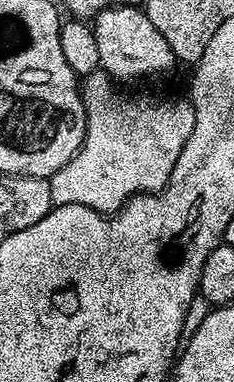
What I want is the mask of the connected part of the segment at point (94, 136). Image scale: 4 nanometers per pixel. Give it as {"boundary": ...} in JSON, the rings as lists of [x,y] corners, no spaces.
{"boundary":[[[103,69],[83,76],[82,79],[82,94],[84,96],[84,112],[88,118],[86,125],[86,133],[82,145],[78,149],[78,153],[74,153],[74,157],[70,157],[70,161],[66,161],[66,165],[62,165],[62,169],[58,169],[58,173],[54,173],[51,177],[52,184],[52,202],[55,206],[62,205],[86,205],[95,211],[105,213],[115,213],[128,202],[134,195],[141,193],[158,193],[168,183],[170,173],[174,169],[174,165],[178,161],[178,157],[182,153],[182,149],[186,145],[186,141],[190,137],[190,133],[196,124],[196,111],[192,107],[191,102],[187,98],[184,99],[160,99],[155,103],[152,99],[135,99],[132,95],[123,95],[116,87],[112,76],[107,75]]]}

